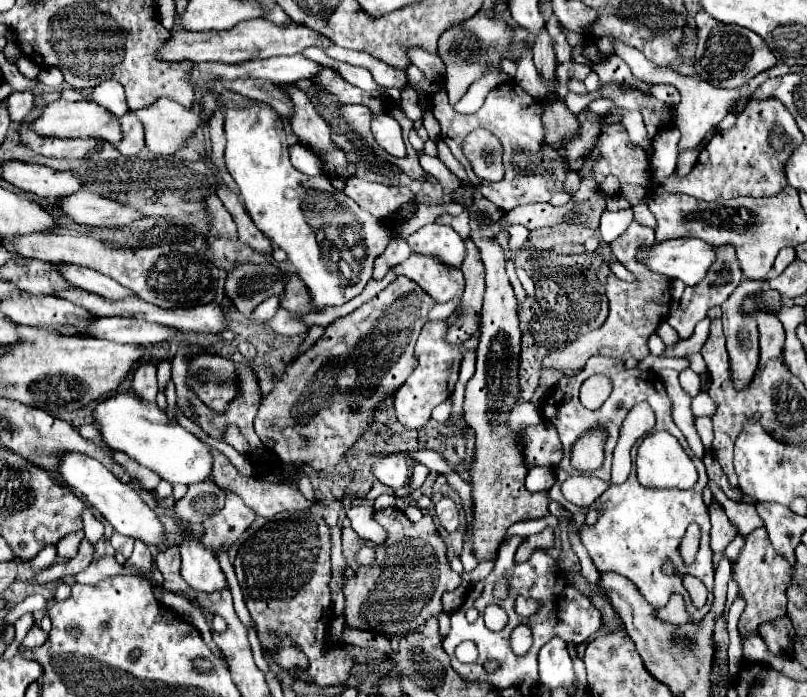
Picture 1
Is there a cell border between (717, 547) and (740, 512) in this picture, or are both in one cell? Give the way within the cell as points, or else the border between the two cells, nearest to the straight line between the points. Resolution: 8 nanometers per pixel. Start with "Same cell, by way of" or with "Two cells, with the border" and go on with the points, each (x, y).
Two cells, with the border (720, 500), (728, 517), (733, 521), (733, 524), (738, 526), (739, 534)

